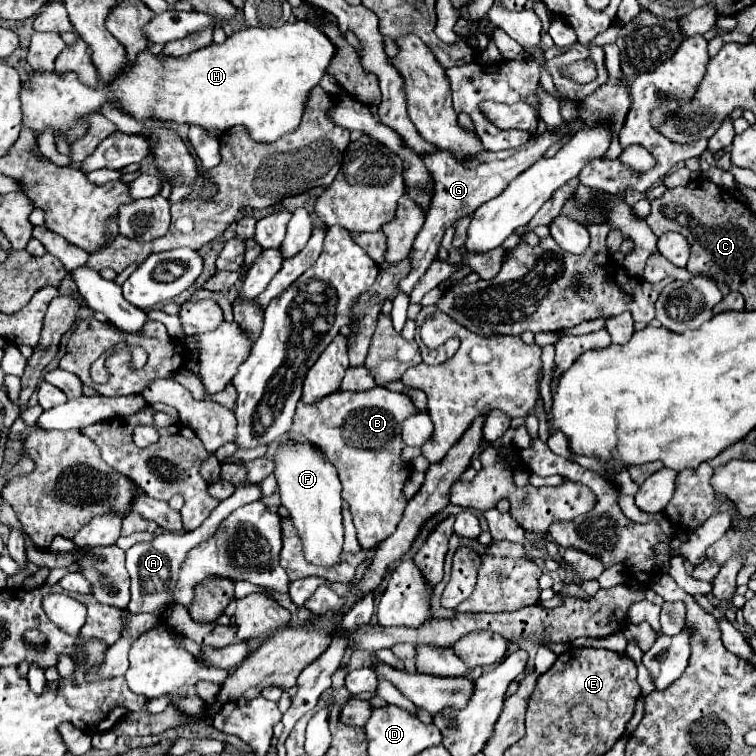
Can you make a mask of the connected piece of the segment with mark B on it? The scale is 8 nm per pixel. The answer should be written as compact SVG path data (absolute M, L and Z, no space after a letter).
M374 387L362 393L346 393L346 391L334 391L326 397L322 397L316 403L298 403L296 415L294 415L294 433L306 435L310 443L314 443L330 463L338 469L338 477L342 481L342 499L350 505L350 513L354 517L354 527L358 531L358 541L362 541L364 549L374 547L378 541L384 541L392 535L396 525L402 519L404 507L408 499L404 497L404 485L412 473L410 465L402 459L402 449L406 447L402 441L402 423L408 415L418 413L414 407L410 395L406 393L394 393L386 387Z

